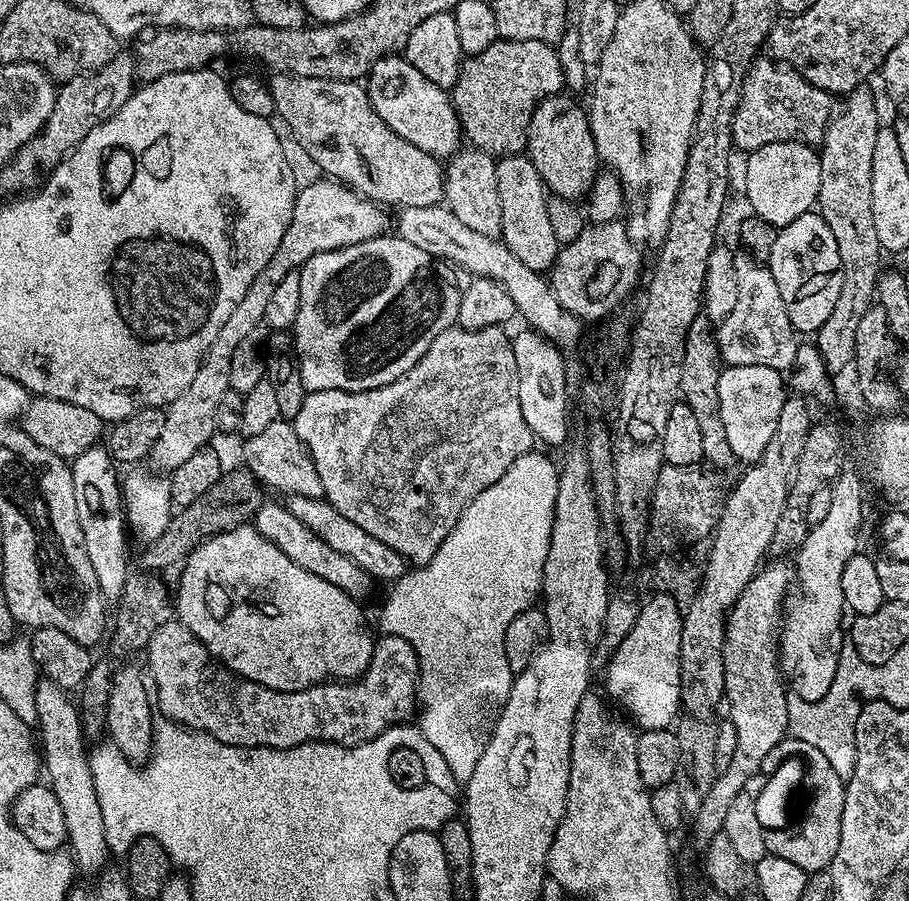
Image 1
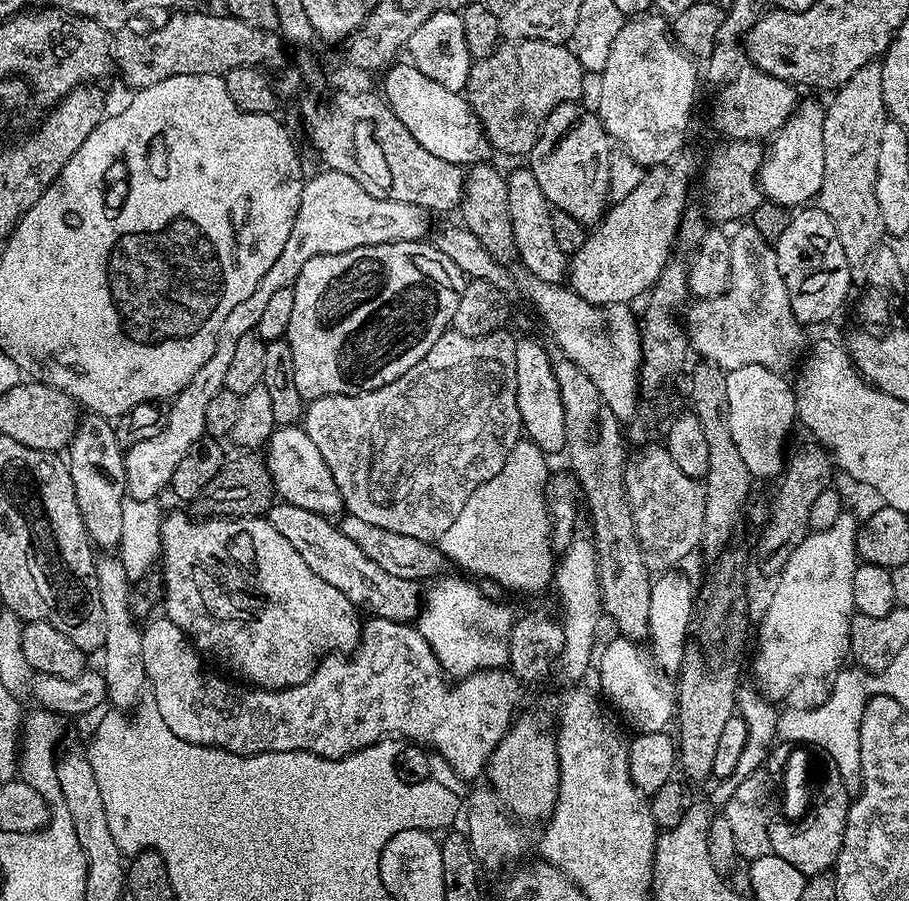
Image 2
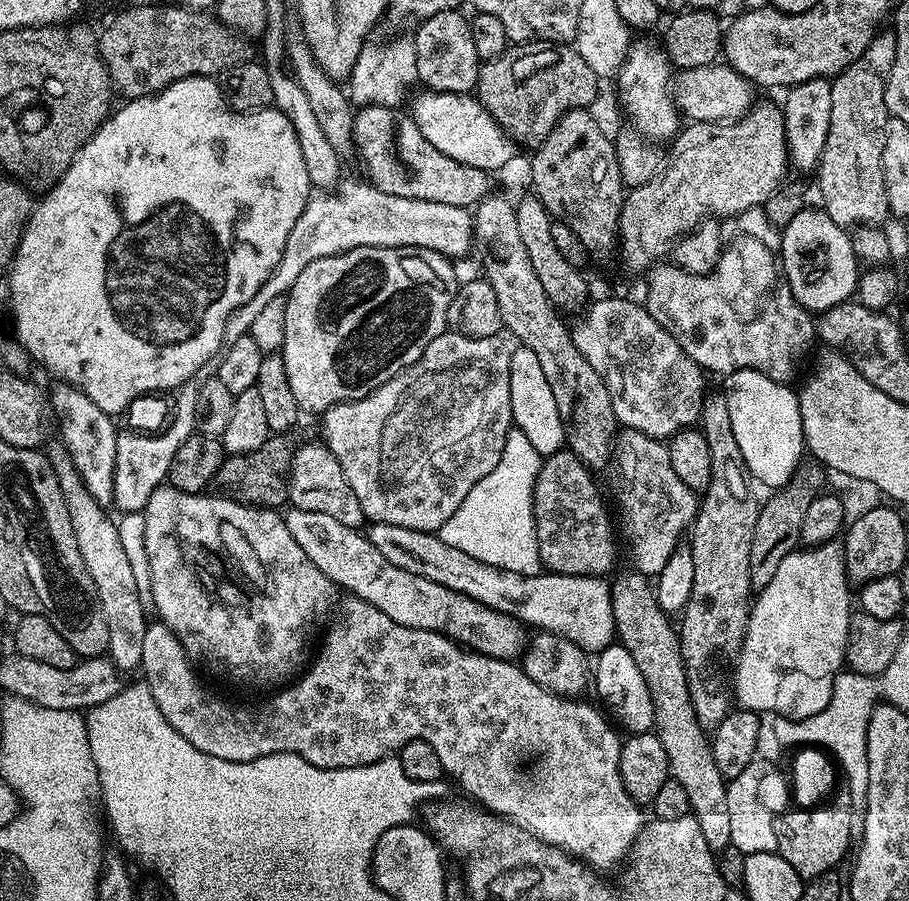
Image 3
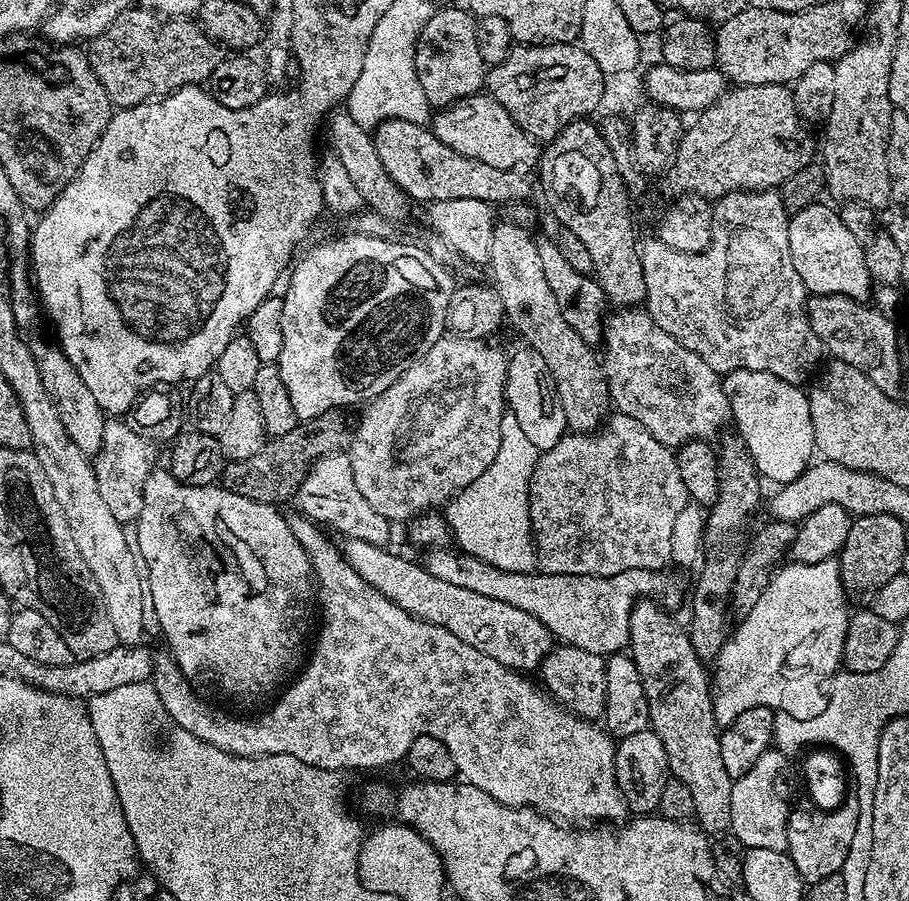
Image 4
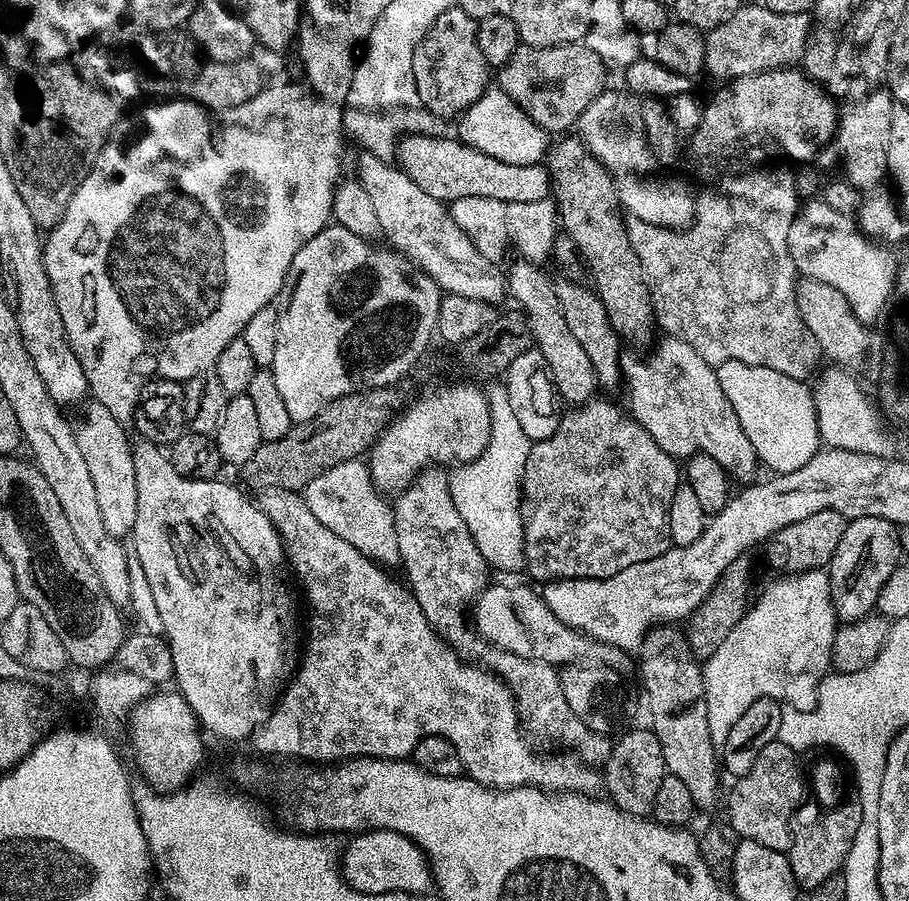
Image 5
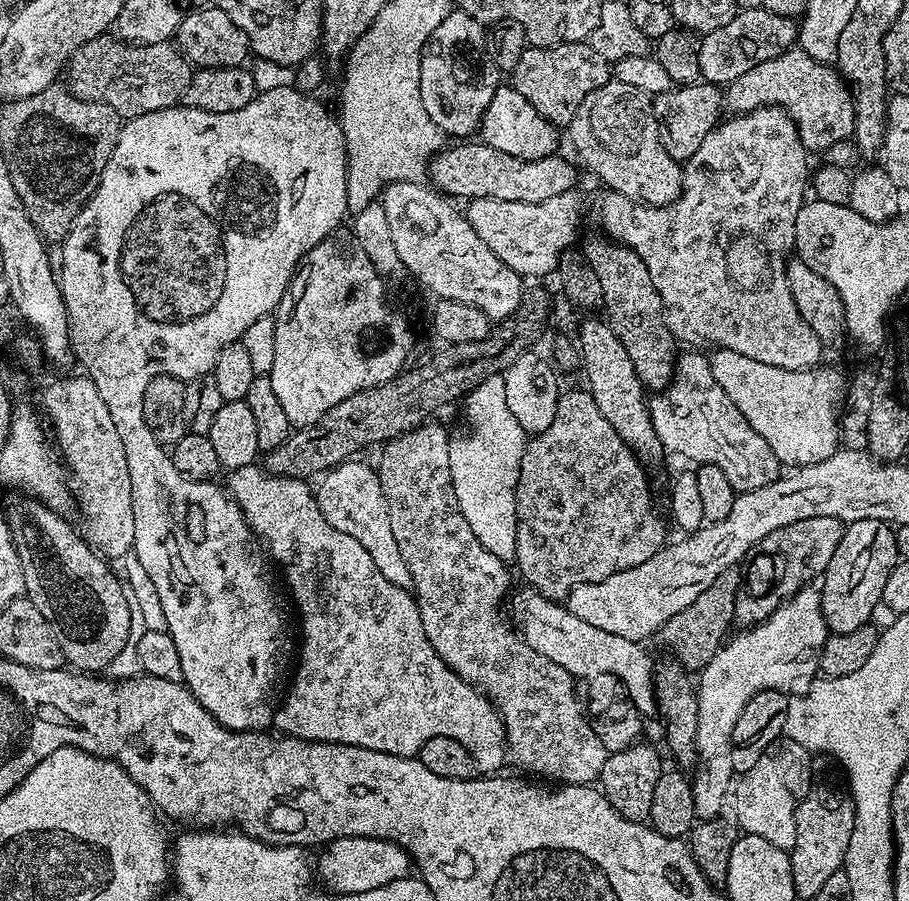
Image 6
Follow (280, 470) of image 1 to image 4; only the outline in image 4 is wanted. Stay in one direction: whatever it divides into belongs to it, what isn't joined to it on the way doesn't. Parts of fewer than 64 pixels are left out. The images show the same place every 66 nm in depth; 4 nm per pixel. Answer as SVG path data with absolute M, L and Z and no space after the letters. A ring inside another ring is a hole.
M333 454L315 460L306 478L302 478L302 486L296 491L294 504L300 507L297 509L309 520L327 526L333 533L341 532L341 537L381 546L389 543L388 535L391 534L393 525L385 516L378 514L378 510L374 510L366 498L362 498L358 485L354 482L347 455Z

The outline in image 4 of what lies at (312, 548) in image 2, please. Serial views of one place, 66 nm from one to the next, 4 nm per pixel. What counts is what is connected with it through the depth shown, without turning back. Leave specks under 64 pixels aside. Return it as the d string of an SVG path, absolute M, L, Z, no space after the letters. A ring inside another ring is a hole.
M345 539L342 544L344 557L390 602L402 606L414 618L430 622L434 626L442 626L454 634L454 638L462 638L466 646L474 646L474 650L482 650L494 662L502 662L502 666L525 670L539 669L545 654L552 651L554 637L548 628L534 618L534 614L526 614L518 606L510 606L510 602L498 602L498 598L486 598L486 594L474 594L474 590L462 590L462 586L450 586L450 582L442 582L442 578L434 578L424 568L423 563L407 560L396 552L387 552L387 547L361 540Z

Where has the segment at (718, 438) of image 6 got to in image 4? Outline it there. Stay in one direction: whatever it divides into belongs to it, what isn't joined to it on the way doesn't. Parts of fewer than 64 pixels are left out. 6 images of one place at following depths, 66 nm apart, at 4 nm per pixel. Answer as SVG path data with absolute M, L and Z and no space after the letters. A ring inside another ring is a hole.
M624 306L607 317L604 321L604 338L602 349L602 367L604 377L608 380L608 398L611 407L617 412L634 418L634 422L642 422L658 442L667 448L677 449L681 444L691 440L708 440L721 431L720 427L732 419L732 411L724 393L721 373L715 372L698 354L686 350L682 342L670 338L666 330L662 330L650 318L650 314L640 306Z

